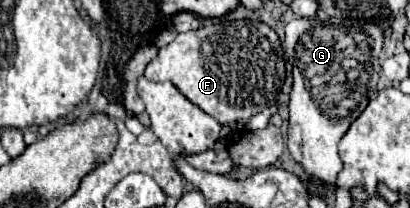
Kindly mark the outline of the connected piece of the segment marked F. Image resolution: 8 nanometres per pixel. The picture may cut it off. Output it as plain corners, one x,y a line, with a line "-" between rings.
203,20
197,30
179,34
171,44
159,48
159,54
145,68
145,76
155,82
173,82
187,100
213,116
219,124
235,124
241,118
251,118
277,102
285,82
285,60
277,32
261,20

